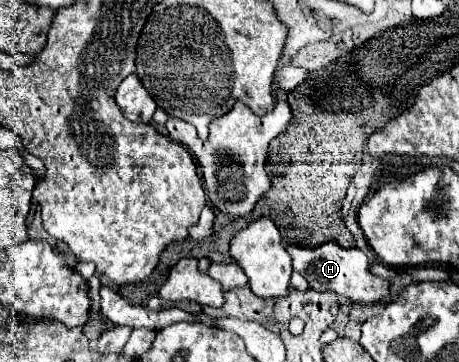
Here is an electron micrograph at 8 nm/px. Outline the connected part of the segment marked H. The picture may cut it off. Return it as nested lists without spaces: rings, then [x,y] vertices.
[[[324,242],[316,248],[302,248],[296,244],[286,244],[286,252],[292,256],[294,270],[300,272],[308,280],[310,288],[314,288],[316,292],[330,290],[360,304],[380,302],[388,296],[388,280],[378,278],[368,272],[370,262],[358,248],[346,250],[346,248],[340,248],[336,242]]]

